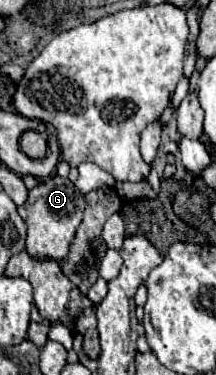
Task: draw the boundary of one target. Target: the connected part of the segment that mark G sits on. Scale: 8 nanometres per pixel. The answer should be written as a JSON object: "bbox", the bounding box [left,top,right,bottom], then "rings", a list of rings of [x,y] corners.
{"bbox":[18,176,84,262],"rings":[[[50,176],[40,182],[36,188],[30,190],[26,204],[18,208],[20,216],[28,224],[28,238],[26,238],[26,252],[36,260],[56,260],[60,262],[68,254],[68,246],[76,234],[76,228],[82,222],[84,212],[84,194],[62,176]]]}

